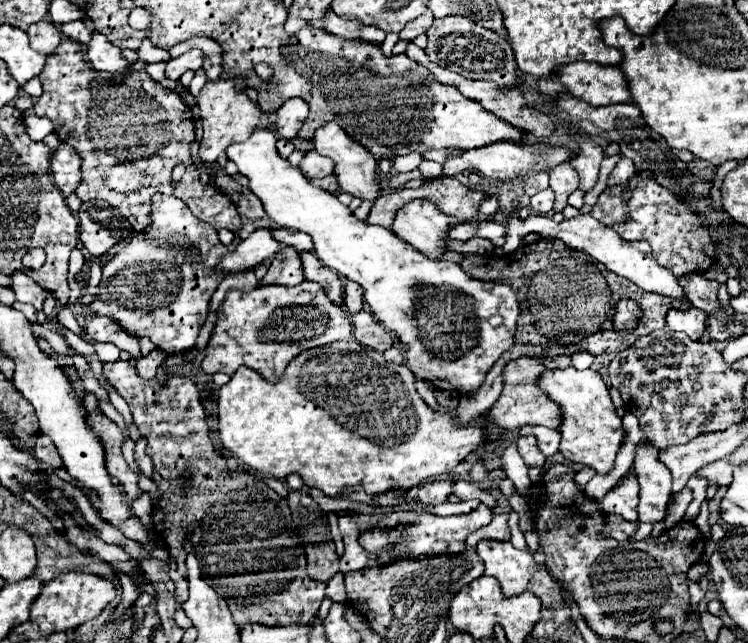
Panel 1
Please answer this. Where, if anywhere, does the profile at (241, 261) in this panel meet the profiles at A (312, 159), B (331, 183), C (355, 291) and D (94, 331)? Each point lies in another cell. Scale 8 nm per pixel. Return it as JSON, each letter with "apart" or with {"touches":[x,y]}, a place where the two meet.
{"A":"apart","B":"apart","C":"apart","D":"apart"}

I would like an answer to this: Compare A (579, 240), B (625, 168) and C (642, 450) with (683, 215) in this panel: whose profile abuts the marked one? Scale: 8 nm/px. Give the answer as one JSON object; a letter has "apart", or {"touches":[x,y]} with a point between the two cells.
{"A":{"touches":[634,240]},"B":{"touches":[618,184]},"C":"apart"}

